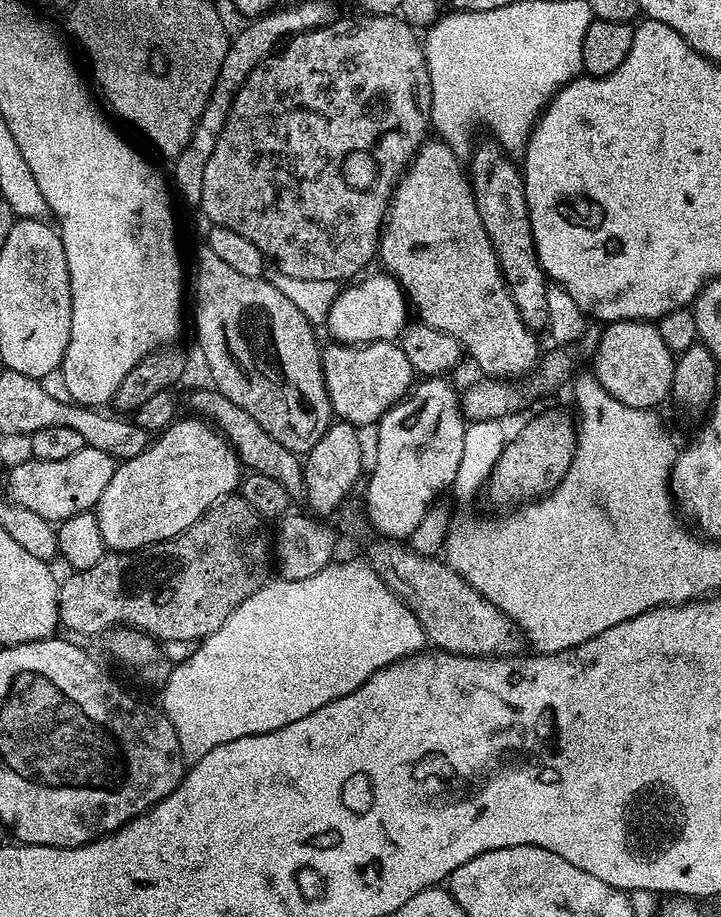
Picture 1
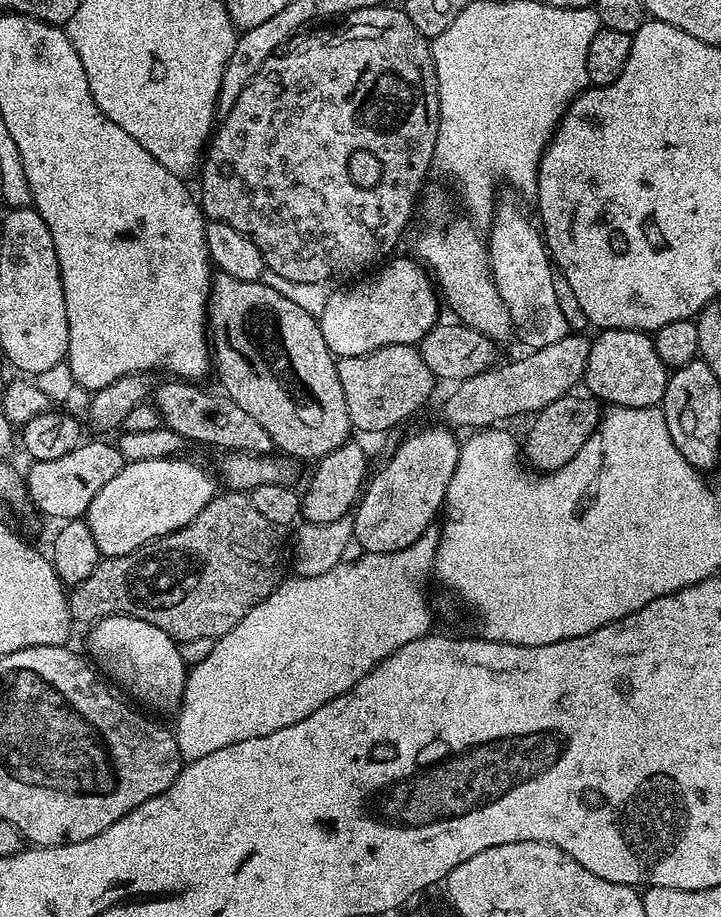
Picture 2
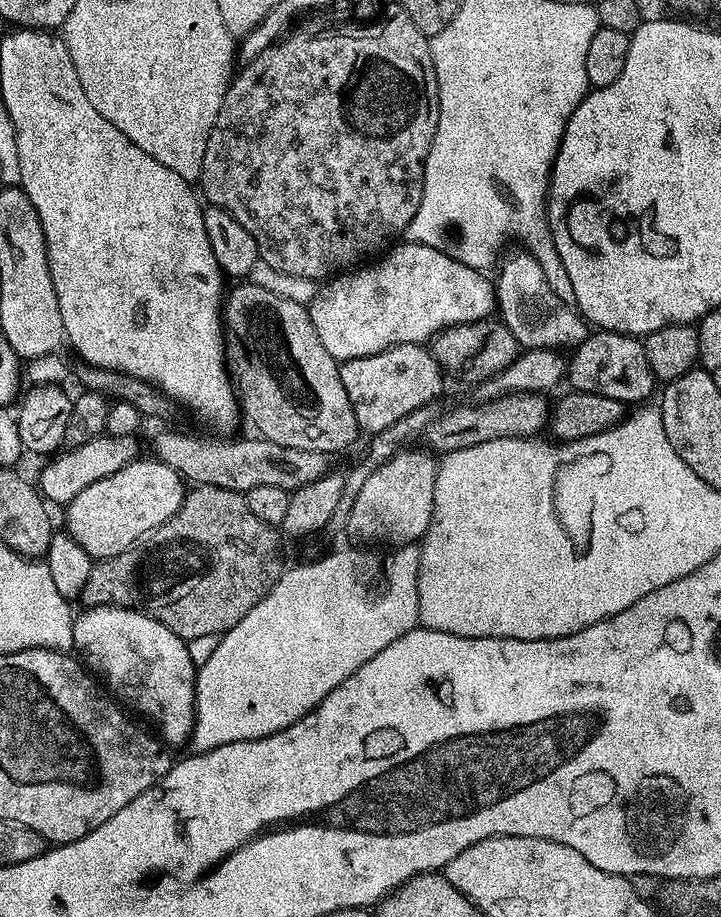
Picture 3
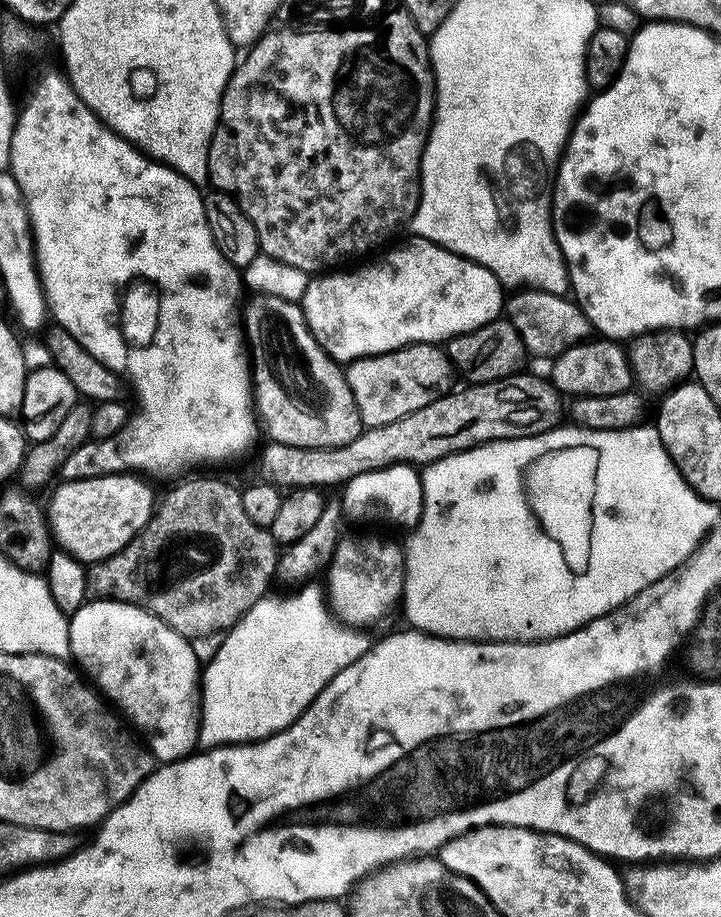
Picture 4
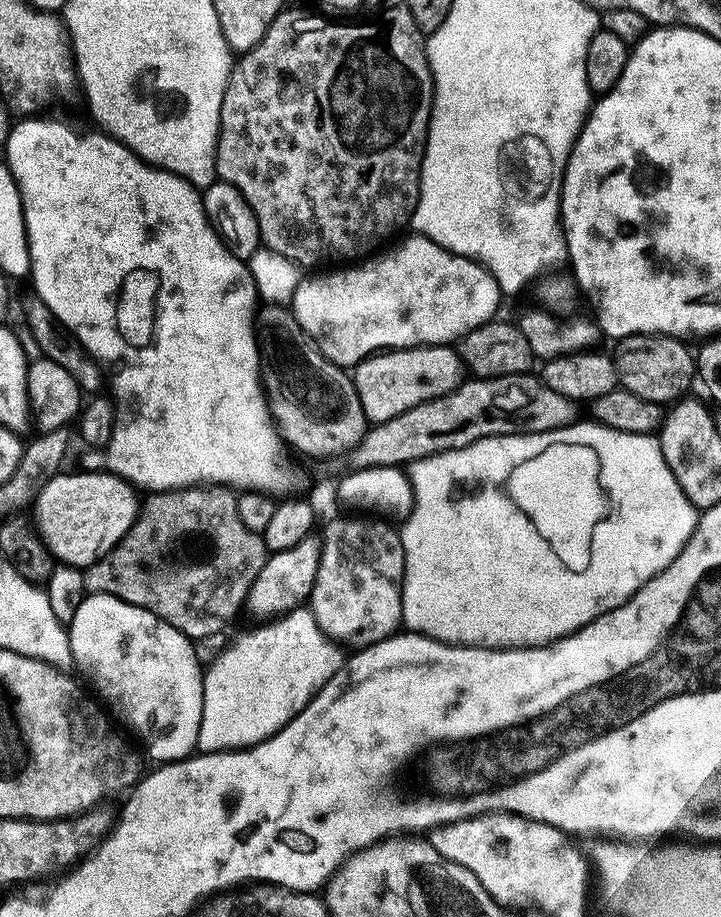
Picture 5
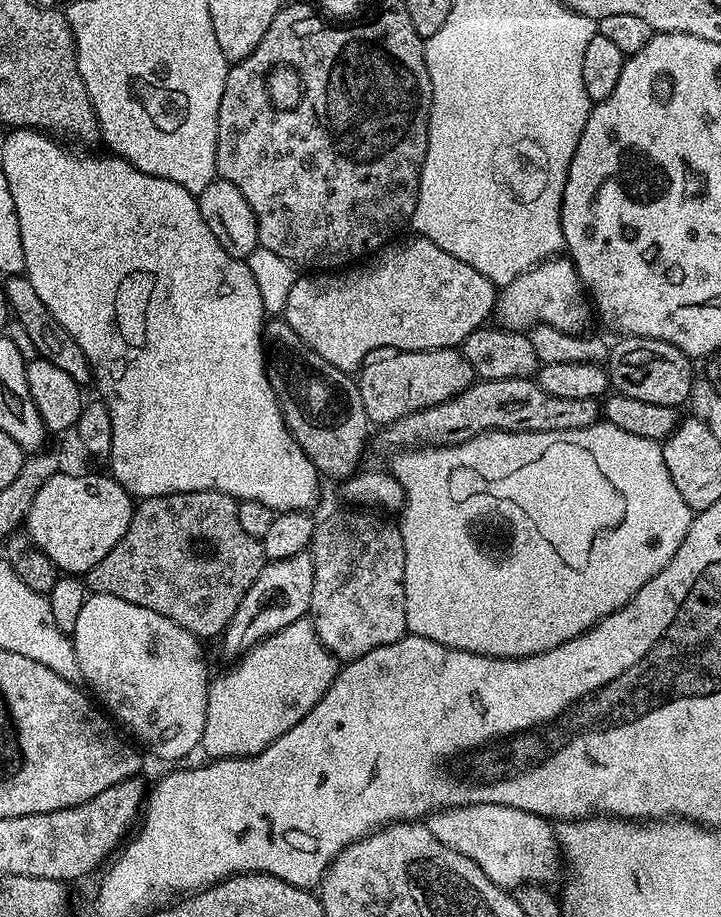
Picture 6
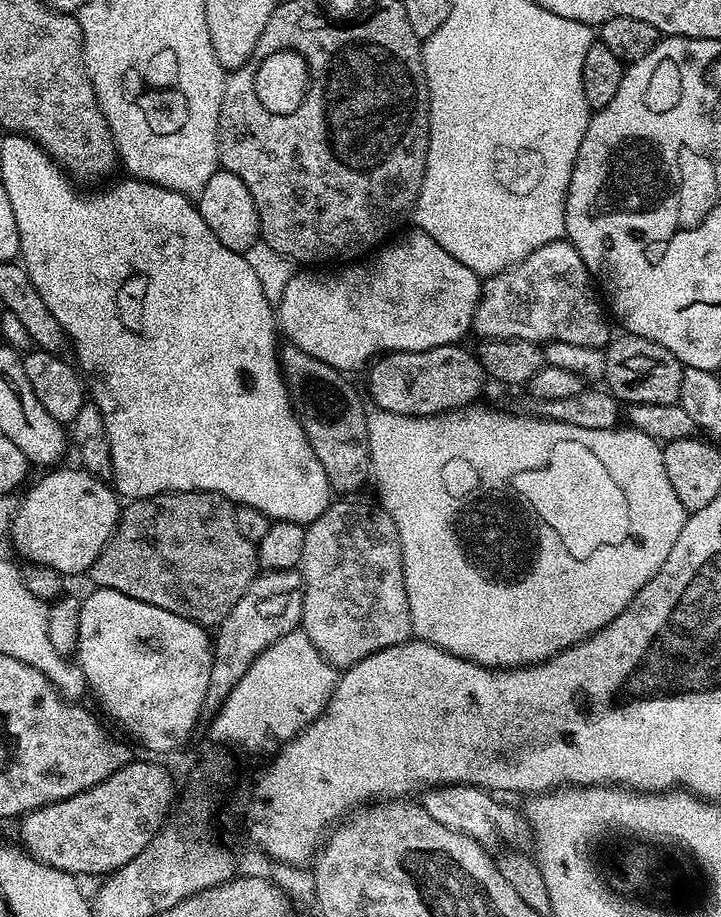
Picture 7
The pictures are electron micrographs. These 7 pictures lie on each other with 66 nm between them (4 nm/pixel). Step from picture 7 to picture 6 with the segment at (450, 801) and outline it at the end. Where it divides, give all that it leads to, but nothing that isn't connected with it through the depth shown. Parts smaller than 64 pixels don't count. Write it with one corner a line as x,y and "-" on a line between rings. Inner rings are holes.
466,804
462,808
450,808
437,811
435,815
427,821
427,826
430,831
433,832
443,844
447,844
449,848
454,848
466,858
473,860
473,862
484,871
486,878
490,878
499,886
499,888
505,890
519,889
525,882
545,882
544,880
550,879
551,876
555,874
556,867
559,866
560,860
562,861
562,849
558,843
557,829
555,827
552,829
548,824
551,823
543,816
536,816
533,812
518,810
517,808
511,808
510,806
502,806
501,804

